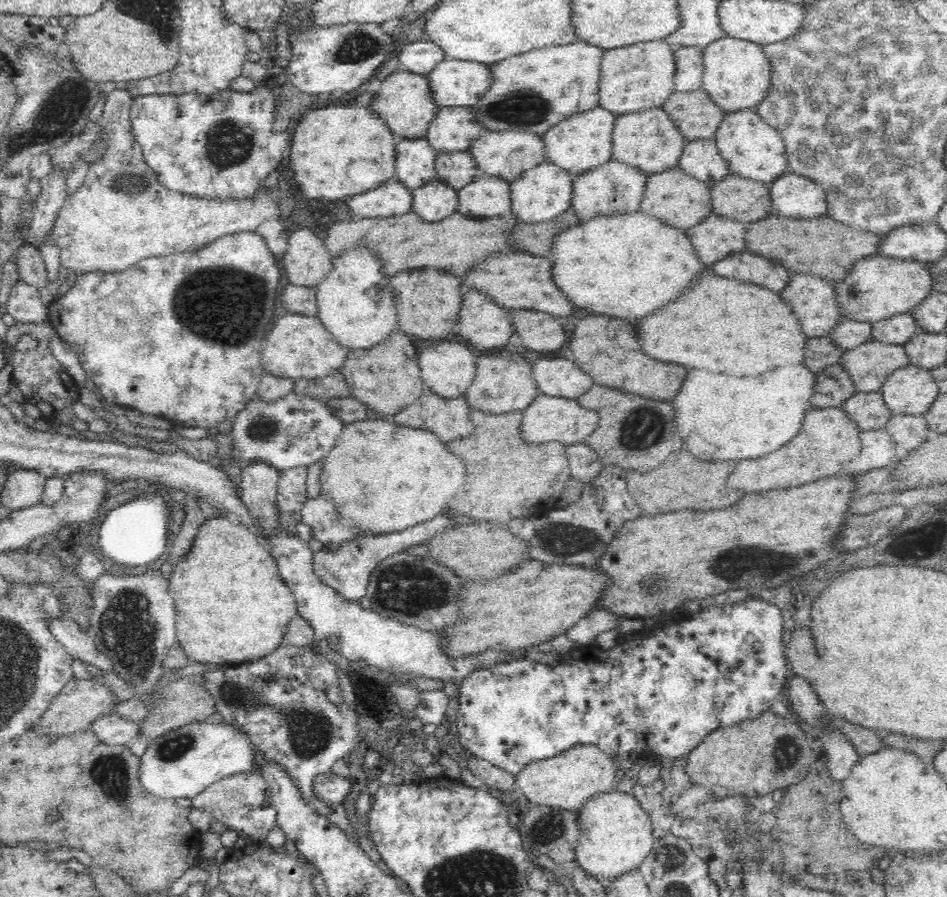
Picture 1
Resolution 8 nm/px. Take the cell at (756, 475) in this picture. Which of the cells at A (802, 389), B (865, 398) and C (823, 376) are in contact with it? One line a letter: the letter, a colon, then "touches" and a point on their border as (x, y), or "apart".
A: touches (778, 447)
B: touches (850, 418)
C: touches (824, 407)

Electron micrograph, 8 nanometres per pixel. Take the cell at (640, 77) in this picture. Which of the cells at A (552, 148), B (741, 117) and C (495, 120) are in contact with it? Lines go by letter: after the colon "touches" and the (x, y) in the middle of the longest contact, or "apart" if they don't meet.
A: touches (607, 110)
B: apart
C: touches (598, 78)

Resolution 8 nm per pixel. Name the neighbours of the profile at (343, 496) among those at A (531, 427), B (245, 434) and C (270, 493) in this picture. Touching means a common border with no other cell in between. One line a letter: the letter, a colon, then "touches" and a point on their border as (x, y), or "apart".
A: apart
B: touches (333, 443)
C: apart

